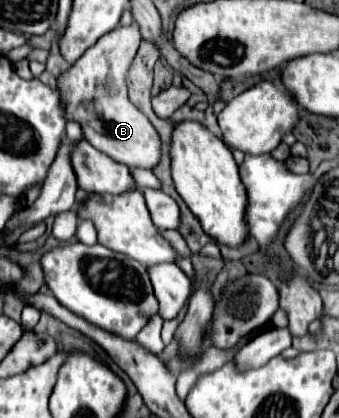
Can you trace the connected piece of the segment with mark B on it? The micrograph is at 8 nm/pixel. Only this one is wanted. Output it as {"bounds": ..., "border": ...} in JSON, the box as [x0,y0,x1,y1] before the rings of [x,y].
{"bounds":[56,24,160,168],"border":[[[132,24],[128,28],[118,26],[116,30],[112,30],[110,34],[102,36],[90,50],[86,50],[66,72],[62,72],[56,78],[58,84],[58,92],[62,94],[62,108],[66,110],[66,120],[68,122],[78,122],[82,128],[84,138],[100,152],[108,154],[112,160],[122,162],[130,168],[152,168],[158,164],[160,160],[160,140],[158,140],[158,132],[154,130],[154,126],[148,122],[148,118],[134,108],[134,104],[130,104],[128,100],[128,90],[126,90],[126,74],[128,68],[138,52],[140,46],[140,30],[138,24]]]}

